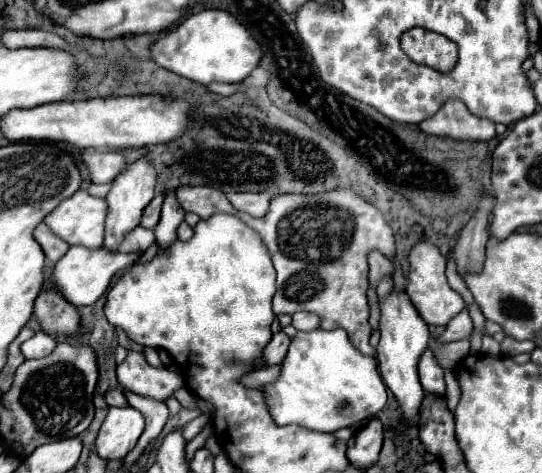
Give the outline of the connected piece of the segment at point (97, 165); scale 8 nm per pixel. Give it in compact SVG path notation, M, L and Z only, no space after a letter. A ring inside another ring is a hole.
M88 149L82 153L82 161L90 169L92 183L112 183L112 179L116 179L116 175L120 175L120 171L124 171L124 167L128 167L128 163L120 151L102 153L102 151Z

